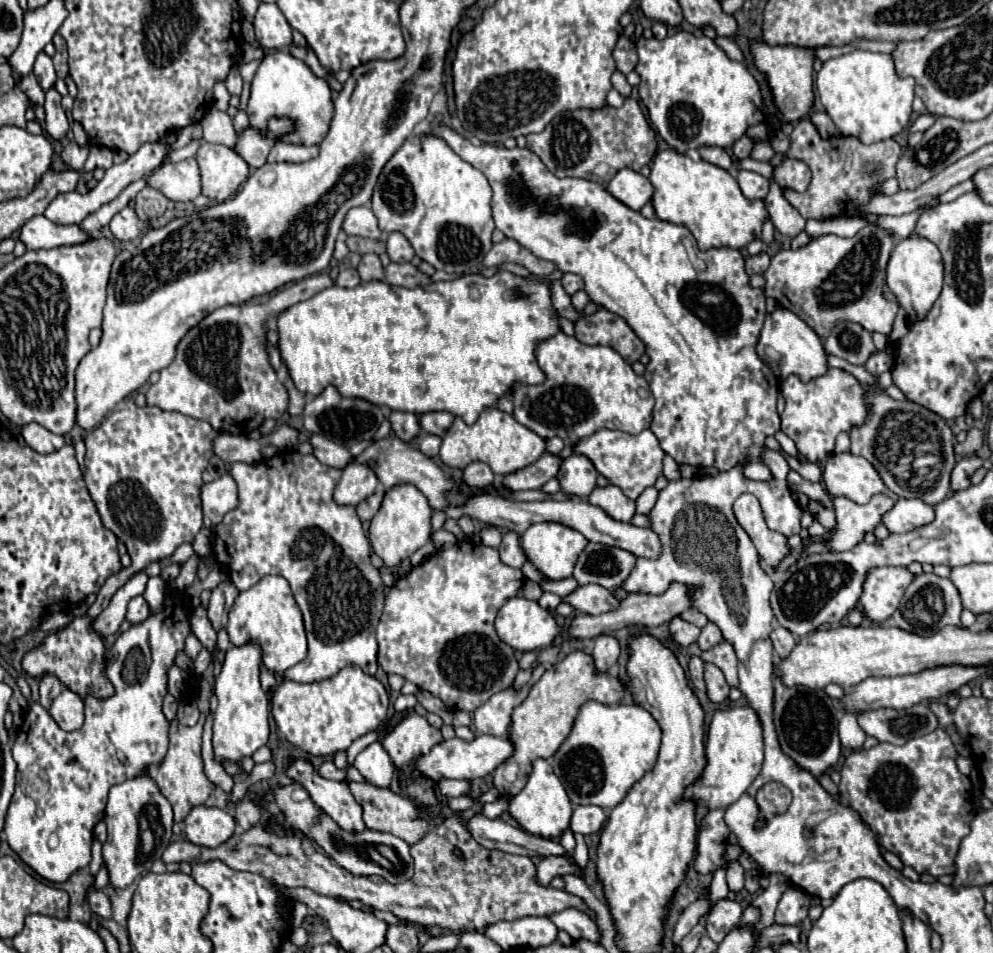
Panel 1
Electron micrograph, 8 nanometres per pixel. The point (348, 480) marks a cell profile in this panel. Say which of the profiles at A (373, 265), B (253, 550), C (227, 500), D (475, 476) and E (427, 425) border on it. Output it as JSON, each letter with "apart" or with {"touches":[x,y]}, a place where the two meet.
{"A":"apart","B":{"touches":[333,492]},"C":"apart","D":"apart","E":"apart"}

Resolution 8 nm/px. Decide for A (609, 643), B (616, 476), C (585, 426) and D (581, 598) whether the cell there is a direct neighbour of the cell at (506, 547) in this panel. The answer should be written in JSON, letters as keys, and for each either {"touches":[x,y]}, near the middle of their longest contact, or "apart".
{"A":"apart","B":"apart","C":"apart","D":"apart"}

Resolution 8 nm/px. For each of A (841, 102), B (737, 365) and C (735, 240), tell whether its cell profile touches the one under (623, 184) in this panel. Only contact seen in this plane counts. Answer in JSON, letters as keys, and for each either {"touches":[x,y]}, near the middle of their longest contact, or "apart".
{"A":"apart","B":{"touches":[620,201]},"C":{"touches":[653,189]}}

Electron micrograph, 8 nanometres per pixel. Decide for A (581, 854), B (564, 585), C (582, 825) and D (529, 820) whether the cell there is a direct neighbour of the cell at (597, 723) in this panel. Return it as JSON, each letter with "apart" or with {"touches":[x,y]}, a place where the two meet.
{"A":"apart","B":"apart","C":{"touches":[592,804]},"D":{"touches":[560,782]}}

